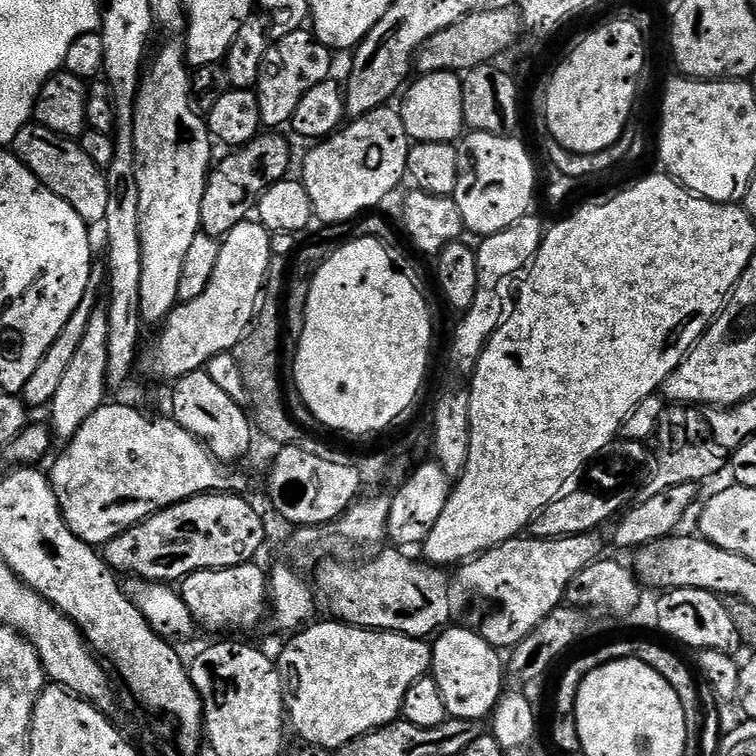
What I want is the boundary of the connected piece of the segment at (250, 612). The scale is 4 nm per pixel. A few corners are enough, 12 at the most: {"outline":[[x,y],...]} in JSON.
{"outline":[[259,563],[179,581],[197,625],[252,628],[270,608]]}

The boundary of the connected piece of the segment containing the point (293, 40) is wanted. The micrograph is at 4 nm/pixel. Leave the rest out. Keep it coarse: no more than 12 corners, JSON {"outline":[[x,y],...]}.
{"outline":[[311,30],[272,40],[255,86],[262,125],[283,129],[332,73]]}

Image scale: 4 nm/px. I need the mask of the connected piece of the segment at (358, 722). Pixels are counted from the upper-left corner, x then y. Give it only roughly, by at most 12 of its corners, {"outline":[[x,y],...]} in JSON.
{"outline":[[309,623],[278,655],[286,724],[335,750],[432,666],[419,636]]}

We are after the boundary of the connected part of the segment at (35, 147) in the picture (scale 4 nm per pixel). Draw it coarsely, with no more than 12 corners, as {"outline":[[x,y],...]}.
{"outline":[[29,122],[10,148],[42,186],[103,225],[105,169]]}

